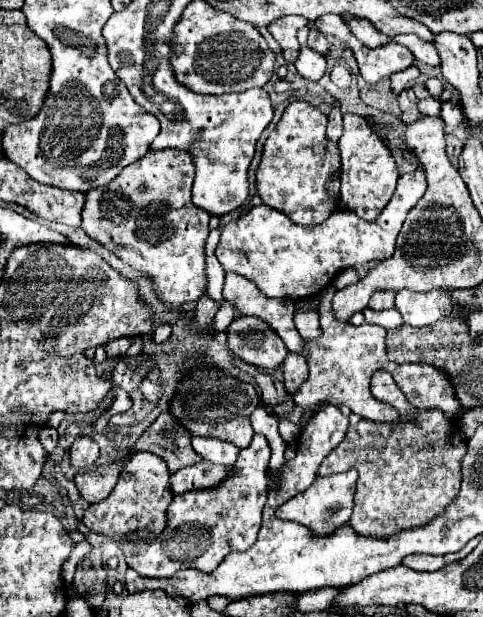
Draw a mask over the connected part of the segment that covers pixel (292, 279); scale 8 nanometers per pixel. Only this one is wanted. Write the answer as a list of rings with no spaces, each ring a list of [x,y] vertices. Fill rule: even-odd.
[[[422,169],[402,175],[398,179],[398,185],[396,185],[396,191],[394,191],[390,203],[384,207],[380,217],[372,223],[358,219],[358,215],[354,215],[352,211],[346,209],[346,211],[336,211],[334,215],[330,215],[330,219],[326,223],[320,223],[314,227],[302,227],[302,225],[296,225],[294,221],[290,221],[278,209],[270,209],[266,205],[256,205],[246,215],[242,215],[236,221],[230,221],[222,229],[216,257],[222,263],[224,271],[234,271],[234,273],[240,273],[240,275],[252,279],[258,285],[258,289],[268,297],[292,299],[292,301],[302,299],[302,297],[316,297],[324,289],[324,279],[334,279],[334,275],[338,271],[342,271],[346,267],[354,267],[358,263],[384,261],[384,259],[392,257],[394,247],[396,247],[396,237],[406,219],[406,213],[420,201],[424,191],[426,191],[426,177],[424,177]]]

